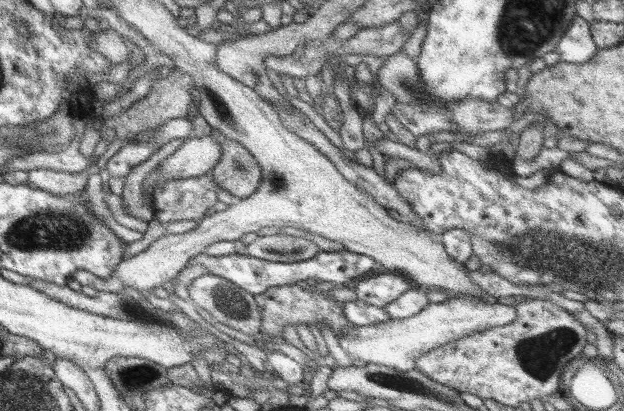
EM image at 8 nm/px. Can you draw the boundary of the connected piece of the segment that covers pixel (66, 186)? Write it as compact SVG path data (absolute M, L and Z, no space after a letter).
M97 165L77 174L39 168L28 172L29 180L27 183L44 189L51 195L71 197L71 195L83 193L85 186L87 186L87 179L95 172L99 172Z

